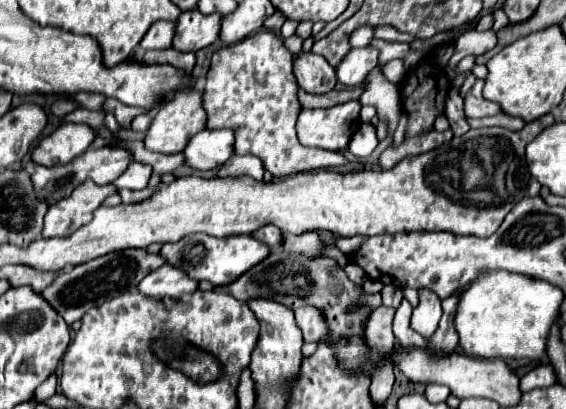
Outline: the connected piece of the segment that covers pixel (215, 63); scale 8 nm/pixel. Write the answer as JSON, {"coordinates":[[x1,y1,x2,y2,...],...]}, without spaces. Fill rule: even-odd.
{"coordinates":[[258,31,240,43,226,45,212,55,212,67,206,77,204,85,204,109,208,113,208,129,232,129,236,135,234,153,236,155,256,155,262,159,264,169,270,171,274,177,288,177,304,171,318,171,346,163,346,159,338,151,328,149,310,149,298,143,296,139,296,119,302,111,298,101,298,83,292,75,292,59,294,55,284,47,280,35,274,31]]}

